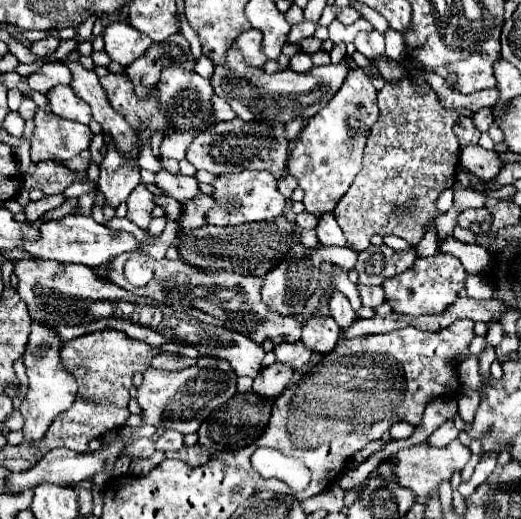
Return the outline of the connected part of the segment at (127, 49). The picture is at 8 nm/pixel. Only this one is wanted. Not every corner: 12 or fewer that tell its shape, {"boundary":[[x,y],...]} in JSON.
{"boundary":[[111,22],[105,52],[121,66],[141,58],[155,42],[129,26]]}

